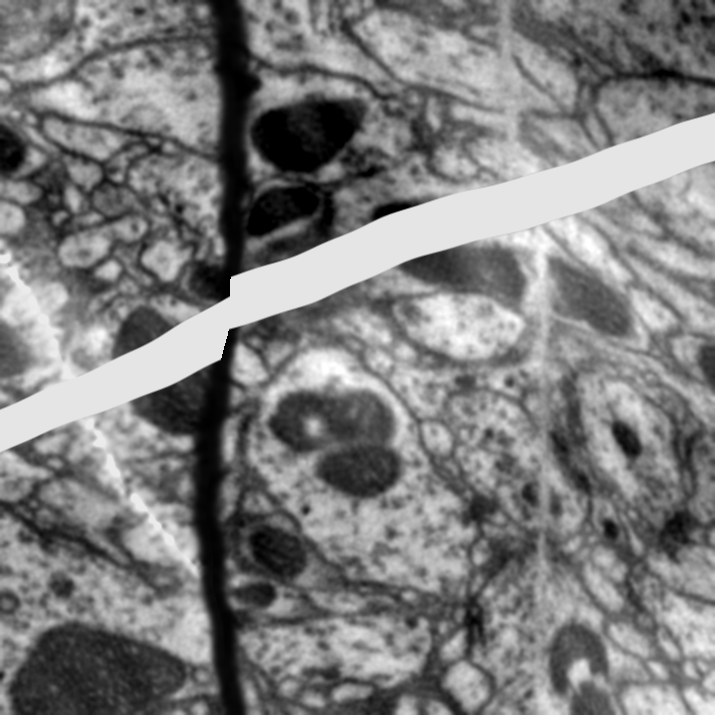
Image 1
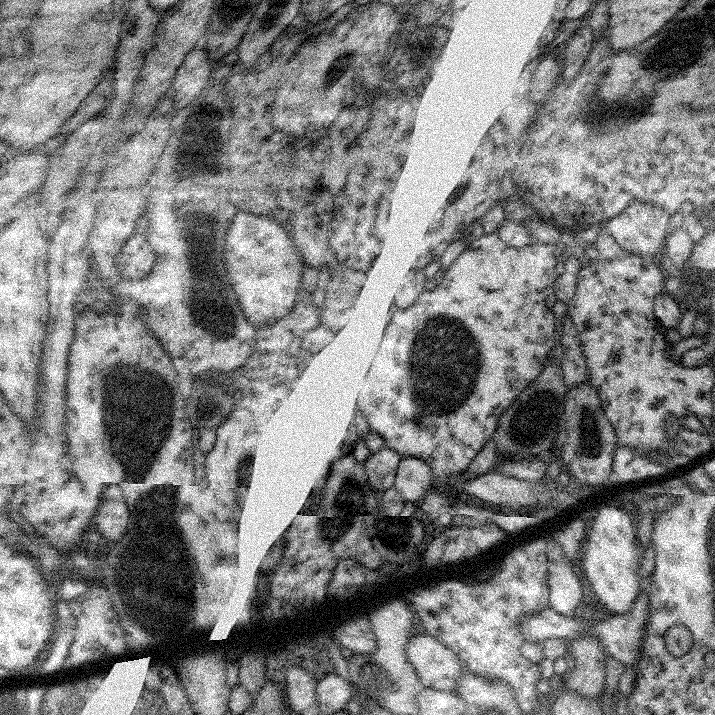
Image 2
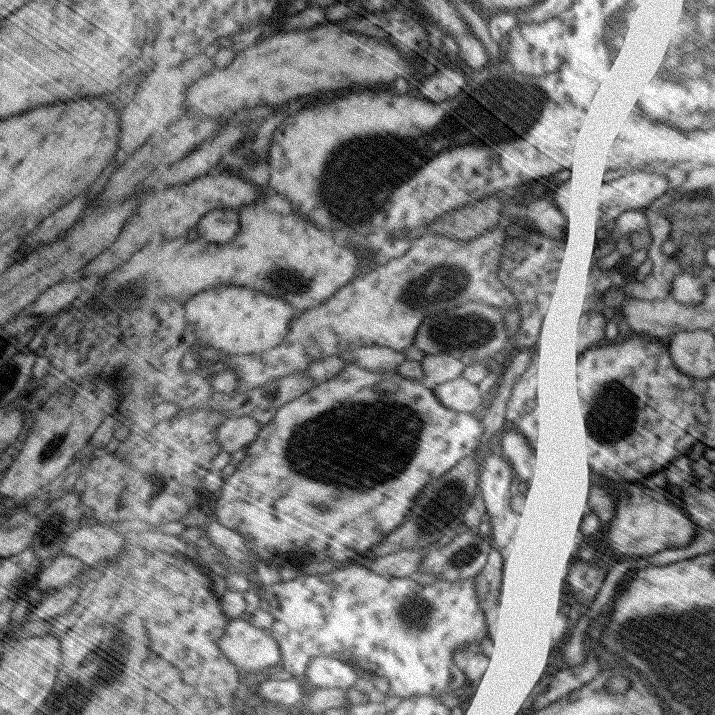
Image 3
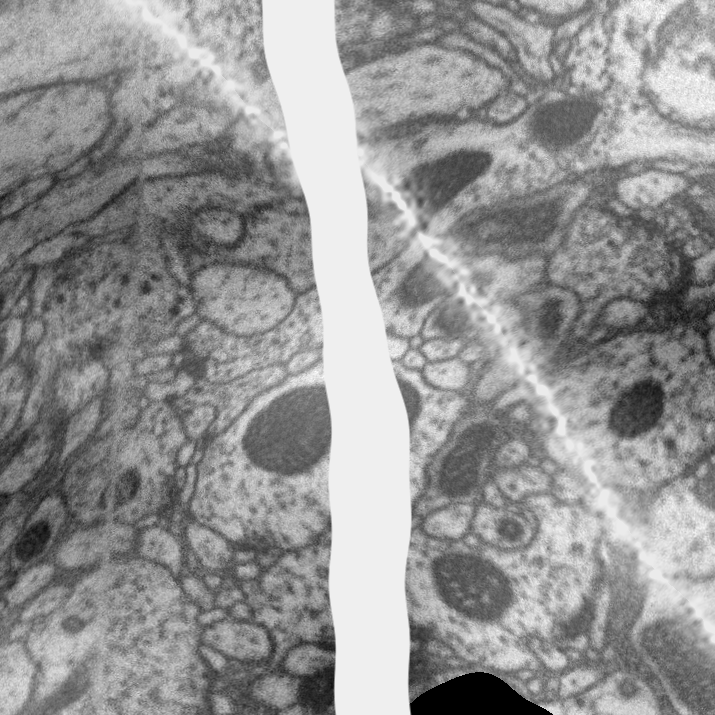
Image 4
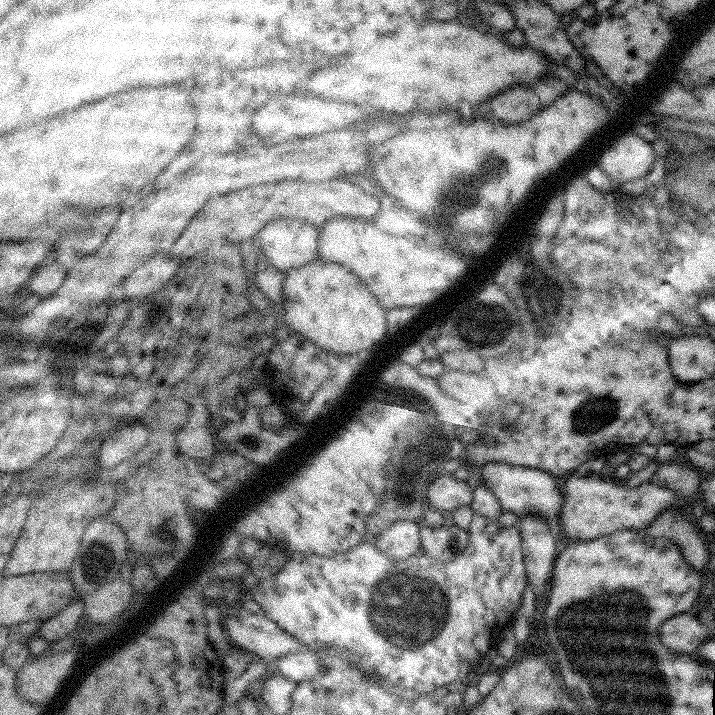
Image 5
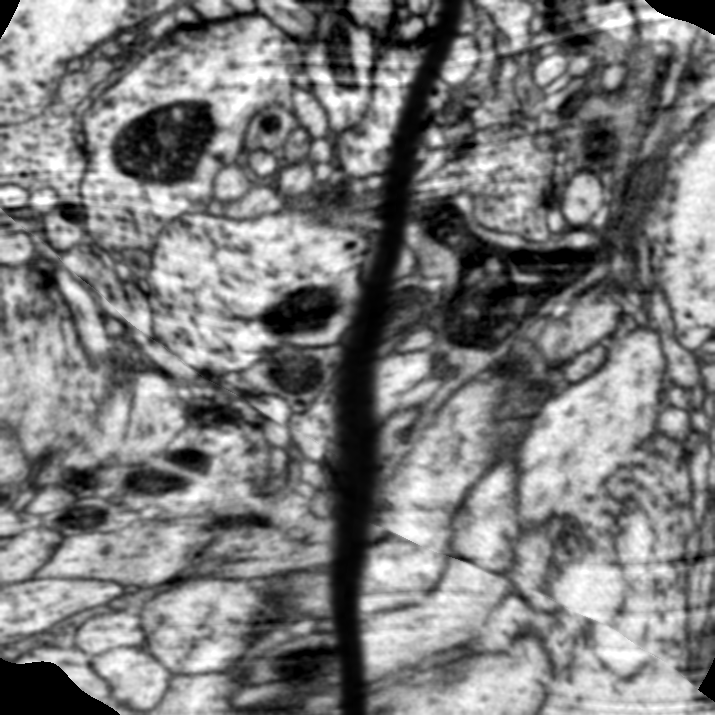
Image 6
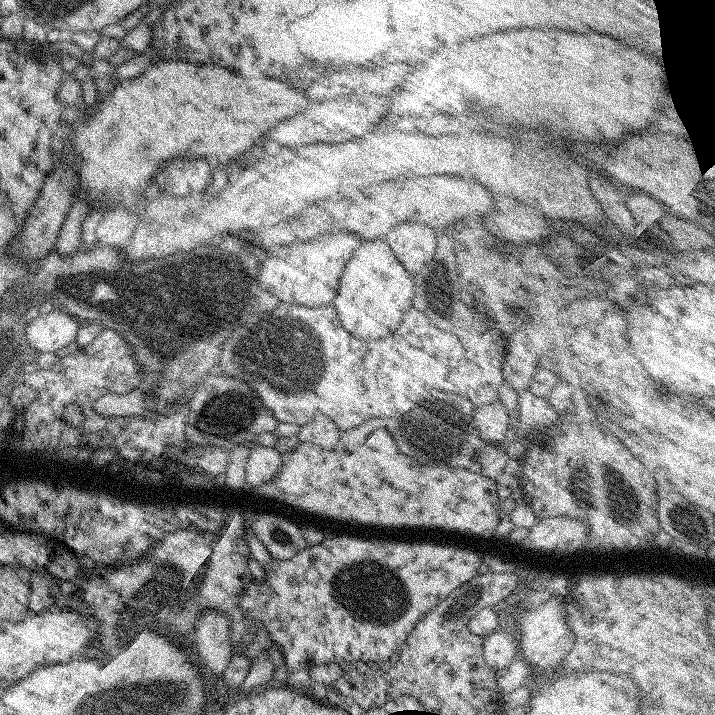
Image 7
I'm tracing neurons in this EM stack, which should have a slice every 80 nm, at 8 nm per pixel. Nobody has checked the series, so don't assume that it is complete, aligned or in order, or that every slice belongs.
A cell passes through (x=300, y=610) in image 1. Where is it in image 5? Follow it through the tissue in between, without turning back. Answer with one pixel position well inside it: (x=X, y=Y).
(x=444, y=545)

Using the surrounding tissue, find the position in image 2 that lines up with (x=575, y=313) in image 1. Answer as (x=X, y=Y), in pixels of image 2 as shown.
(x=218, y=143)

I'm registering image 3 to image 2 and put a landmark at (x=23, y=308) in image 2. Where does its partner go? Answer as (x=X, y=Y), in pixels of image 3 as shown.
(x=239, y=85)

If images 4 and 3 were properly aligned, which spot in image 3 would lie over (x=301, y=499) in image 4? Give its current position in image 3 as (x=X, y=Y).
(x=374, y=518)

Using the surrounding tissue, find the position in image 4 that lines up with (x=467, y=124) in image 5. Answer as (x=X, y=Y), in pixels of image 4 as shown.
(x=461, y=133)

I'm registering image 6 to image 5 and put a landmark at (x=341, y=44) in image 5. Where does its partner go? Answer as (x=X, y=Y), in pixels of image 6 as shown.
(x=577, y=546)

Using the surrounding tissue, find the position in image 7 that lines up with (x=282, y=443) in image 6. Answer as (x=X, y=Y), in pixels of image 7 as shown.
(x=520, y=431)

